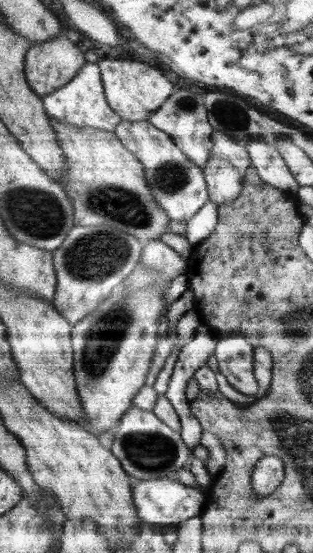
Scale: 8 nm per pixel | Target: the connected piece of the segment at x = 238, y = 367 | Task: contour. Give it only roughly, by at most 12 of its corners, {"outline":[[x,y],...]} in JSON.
{"outline":[[238,334],[219,337],[219,372],[236,391],[258,391],[254,347]]}

